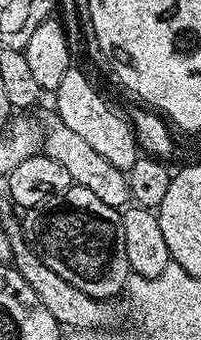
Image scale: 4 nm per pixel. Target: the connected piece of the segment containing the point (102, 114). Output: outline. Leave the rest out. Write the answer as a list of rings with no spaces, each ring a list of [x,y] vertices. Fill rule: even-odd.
[[[73,69],[69,73],[65,73],[65,78],[61,80],[61,85],[57,85],[57,89],[53,93],[55,99],[54,114],[61,117],[61,121],[65,121],[65,125],[69,125],[69,129],[73,129],[73,133],[78,133],[90,147],[101,153],[101,157],[105,157],[105,161],[109,161],[109,165],[117,165],[117,169],[121,169],[124,173],[131,168],[133,161],[137,161],[141,157],[141,150],[135,142],[135,130],[126,118],[123,119],[99,96],[99,91],[79,72],[79,69]]]

